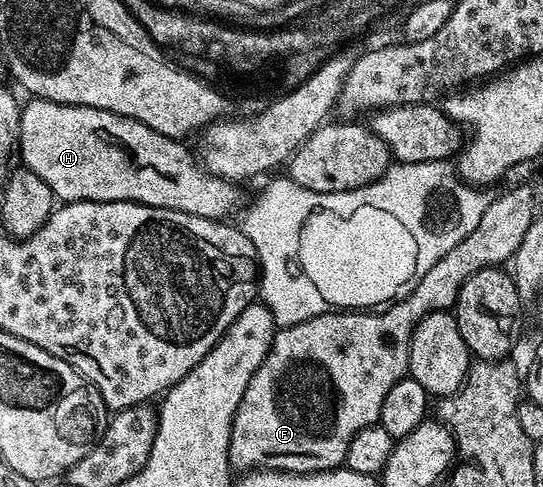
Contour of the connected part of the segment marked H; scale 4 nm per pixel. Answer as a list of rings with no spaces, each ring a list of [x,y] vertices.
[[[32,98],[20,110],[18,156],[23,167],[34,170],[46,186],[50,186],[57,201],[70,202],[138,202],[155,208],[169,208],[194,214],[203,220],[223,221],[227,212],[240,204],[240,192],[231,180],[223,180],[208,171],[190,151],[187,143],[158,134],[134,118],[119,116],[81,104],[59,104],[53,100]]]

